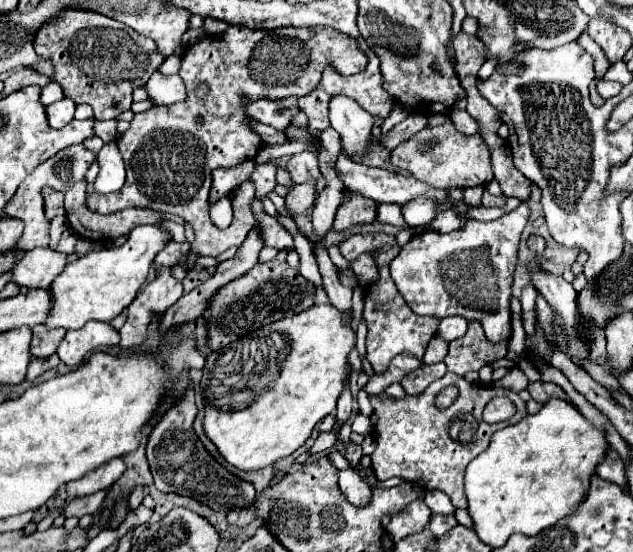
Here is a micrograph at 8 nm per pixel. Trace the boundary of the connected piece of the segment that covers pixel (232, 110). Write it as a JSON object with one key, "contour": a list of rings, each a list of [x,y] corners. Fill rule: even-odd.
{"contour":[[[229,27],[219,37],[205,37],[191,47],[185,47],[181,55],[179,75],[187,85],[187,101],[175,103],[169,107],[151,107],[145,113],[137,113],[131,119],[131,127],[117,137],[117,147],[123,157],[127,179],[123,189],[117,193],[91,193],[87,195],[87,207],[95,213],[115,213],[127,207],[145,207],[159,213],[175,213],[181,215],[187,223],[193,225],[195,239],[191,243],[191,253],[217,257],[229,247],[239,247],[247,233],[253,229],[255,219],[251,213],[251,201],[255,196],[254,184],[247,180],[227,195],[233,209],[233,221],[227,229],[217,229],[209,221],[209,189],[211,189],[211,171],[219,167],[233,167],[247,159],[253,159],[262,148],[261,138],[251,129],[249,115],[245,113],[247,101],[257,99],[285,99],[289,95],[303,97],[311,93],[323,75],[325,65],[331,63],[341,75],[361,73],[367,65],[365,53],[361,53],[357,41],[347,37],[345,33],[329,27],[283,27],[275,31],[253,31],[247,27]],[[205,83],[209,87],[207,97],[197,97],[197,87]],[[201,115],[201,123],[197,117]]]}

